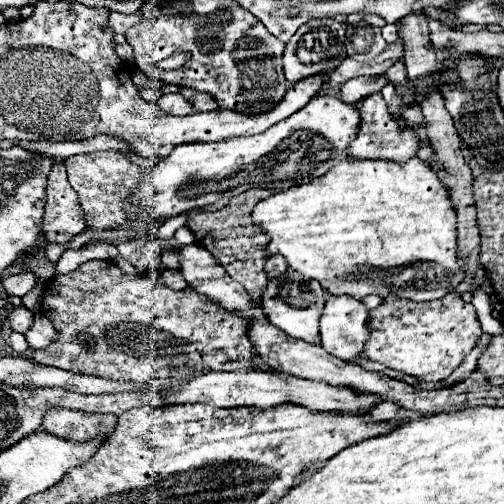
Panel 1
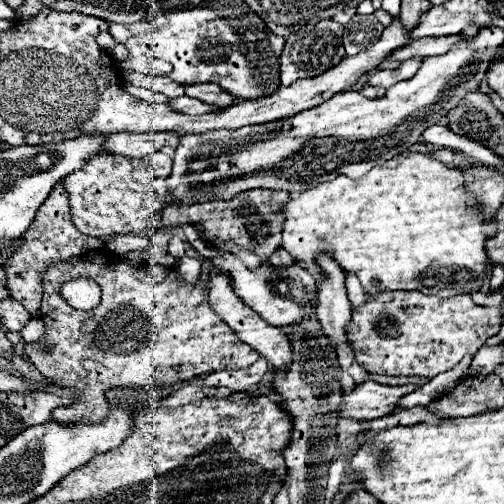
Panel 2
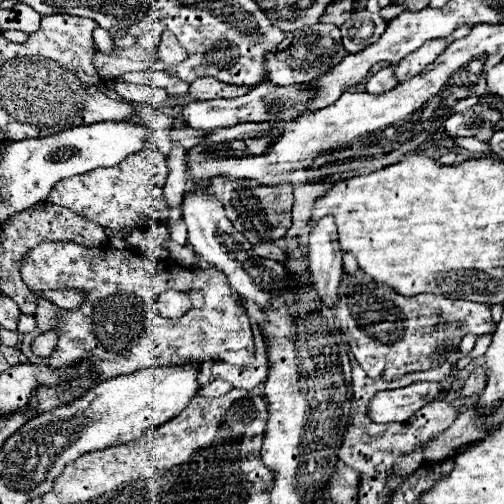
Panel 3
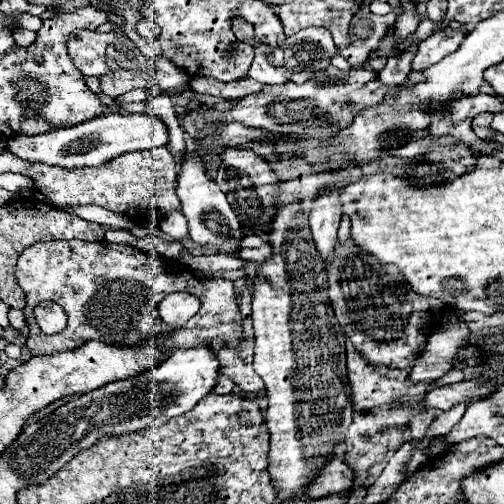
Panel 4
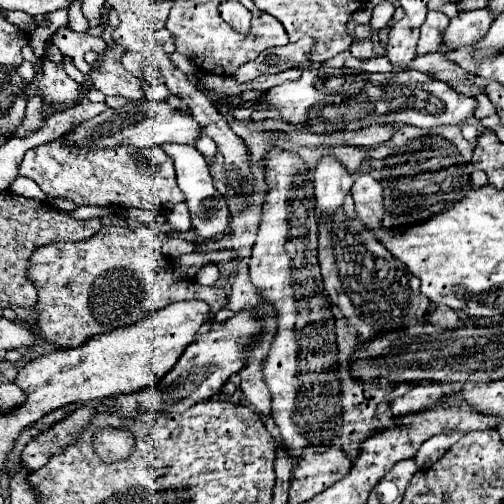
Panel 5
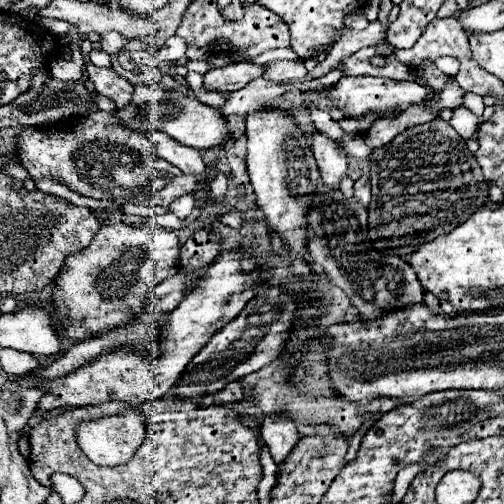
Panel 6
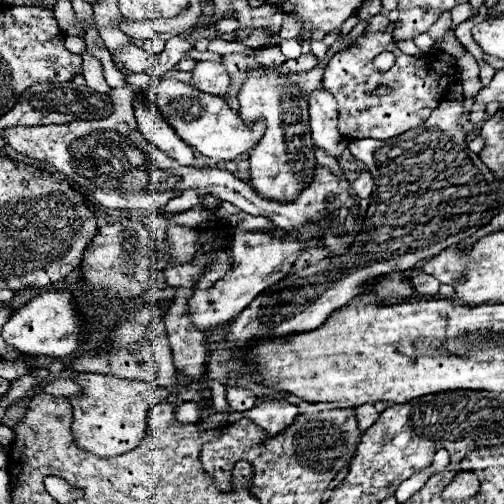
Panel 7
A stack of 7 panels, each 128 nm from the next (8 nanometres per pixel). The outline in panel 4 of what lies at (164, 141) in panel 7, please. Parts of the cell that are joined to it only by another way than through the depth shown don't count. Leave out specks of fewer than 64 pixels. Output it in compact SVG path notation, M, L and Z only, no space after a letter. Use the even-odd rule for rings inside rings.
M186 154L182 162L182 170L176 182L176 194L182 202L182 214L188 218L190 238L200 246L212 246L216 252L226 252L228 256L236 256L232 242L240 242L244 234L240 228L232 228L232 226L242 226L242 224L236 218L234 210L230 208L226 194L218 188L214 180L206 176L204 166L198 160L194 160L194 154Z

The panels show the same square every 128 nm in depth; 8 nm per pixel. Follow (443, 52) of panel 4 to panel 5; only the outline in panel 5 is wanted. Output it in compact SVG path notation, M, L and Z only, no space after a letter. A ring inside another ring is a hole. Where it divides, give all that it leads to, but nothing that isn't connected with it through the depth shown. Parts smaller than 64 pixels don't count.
M488 10L458 12L458 16L452 18L448 28L444 30L442 52L456 50L460 46L476 44L476 40L480 40L484 36L484 32L488 32L488 28L490 28L494 18L496 16L490 14Z

